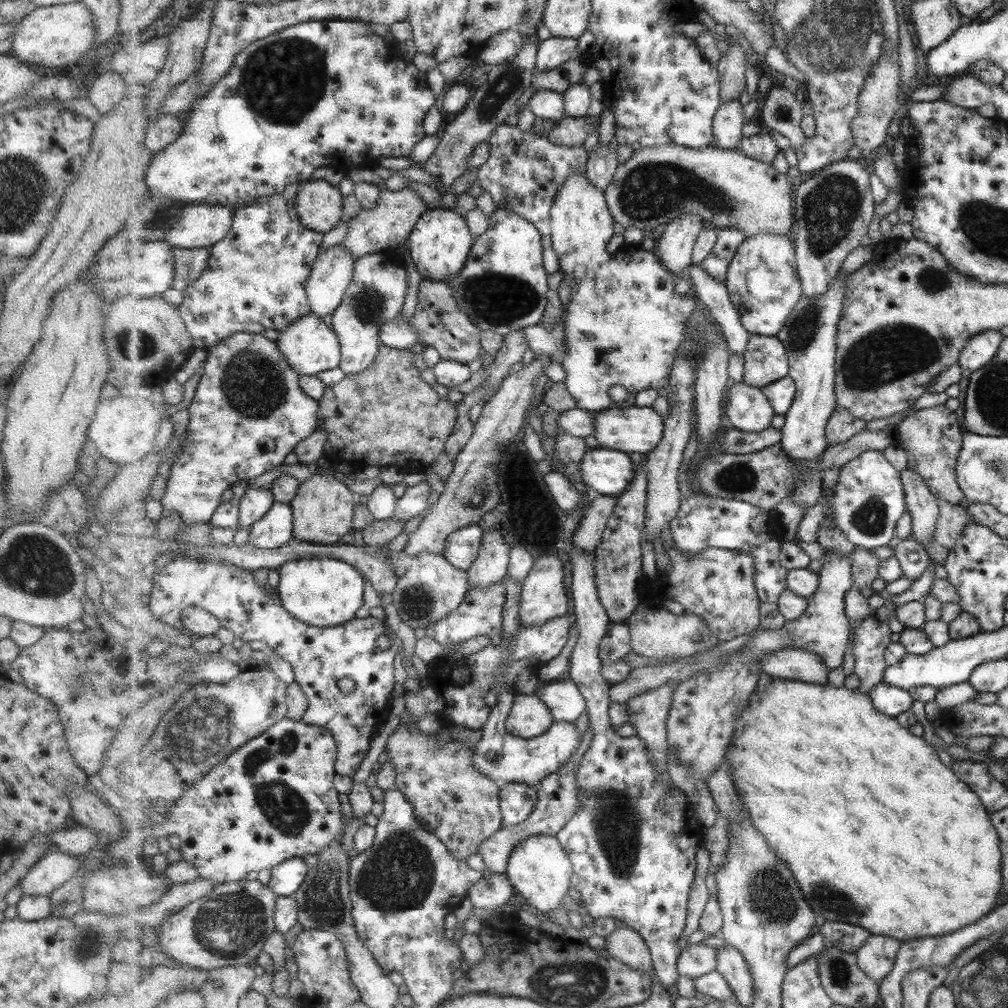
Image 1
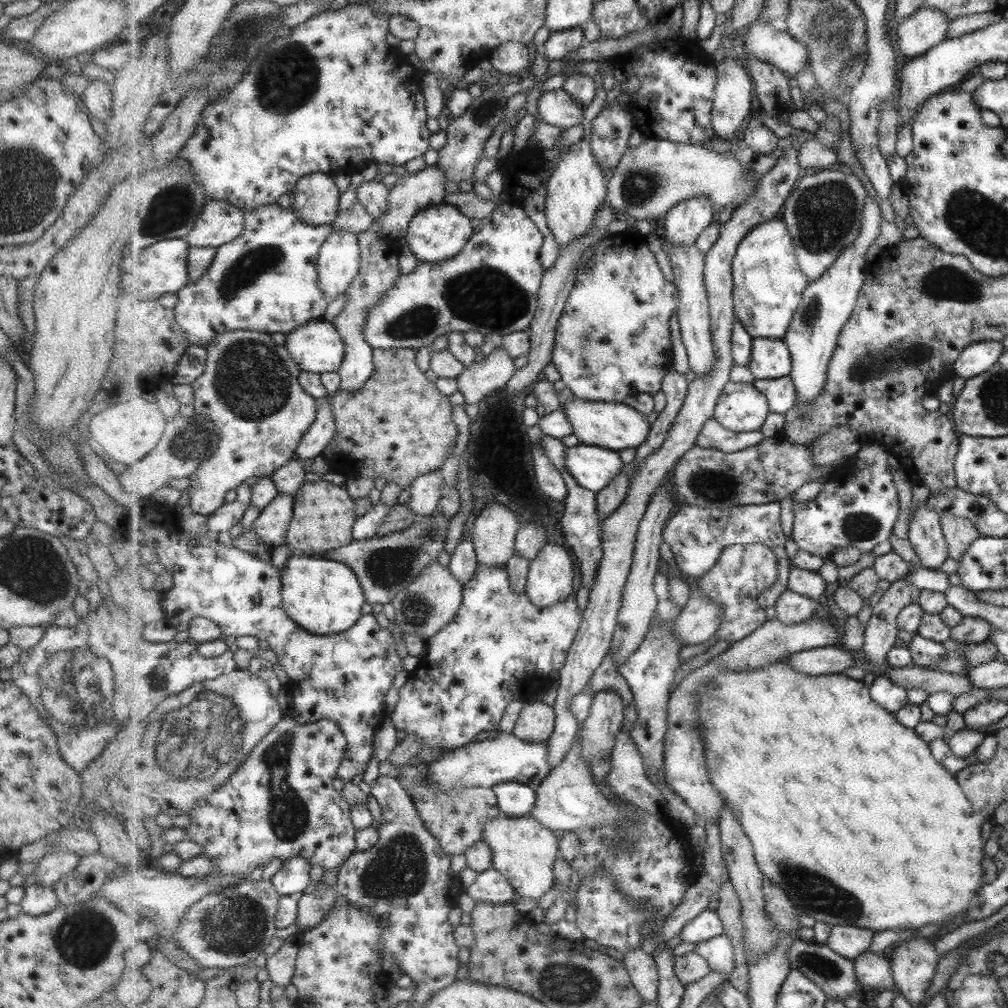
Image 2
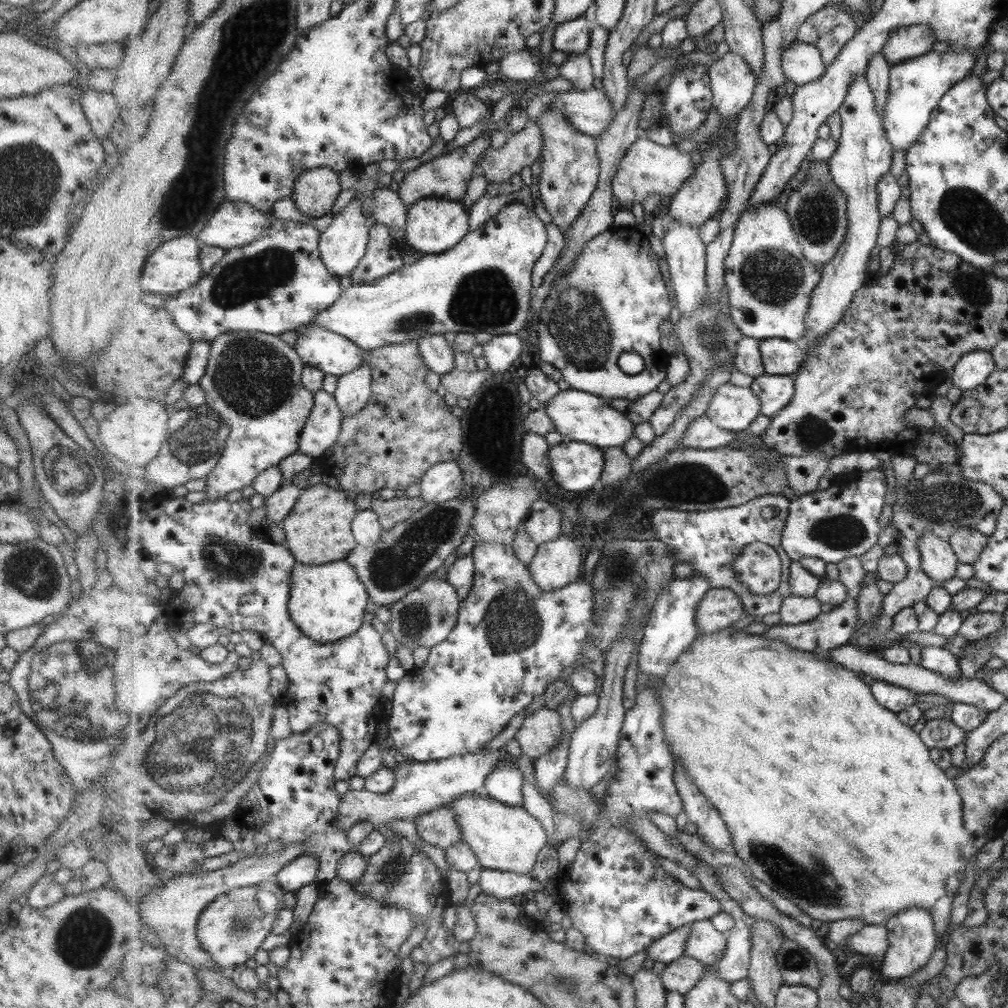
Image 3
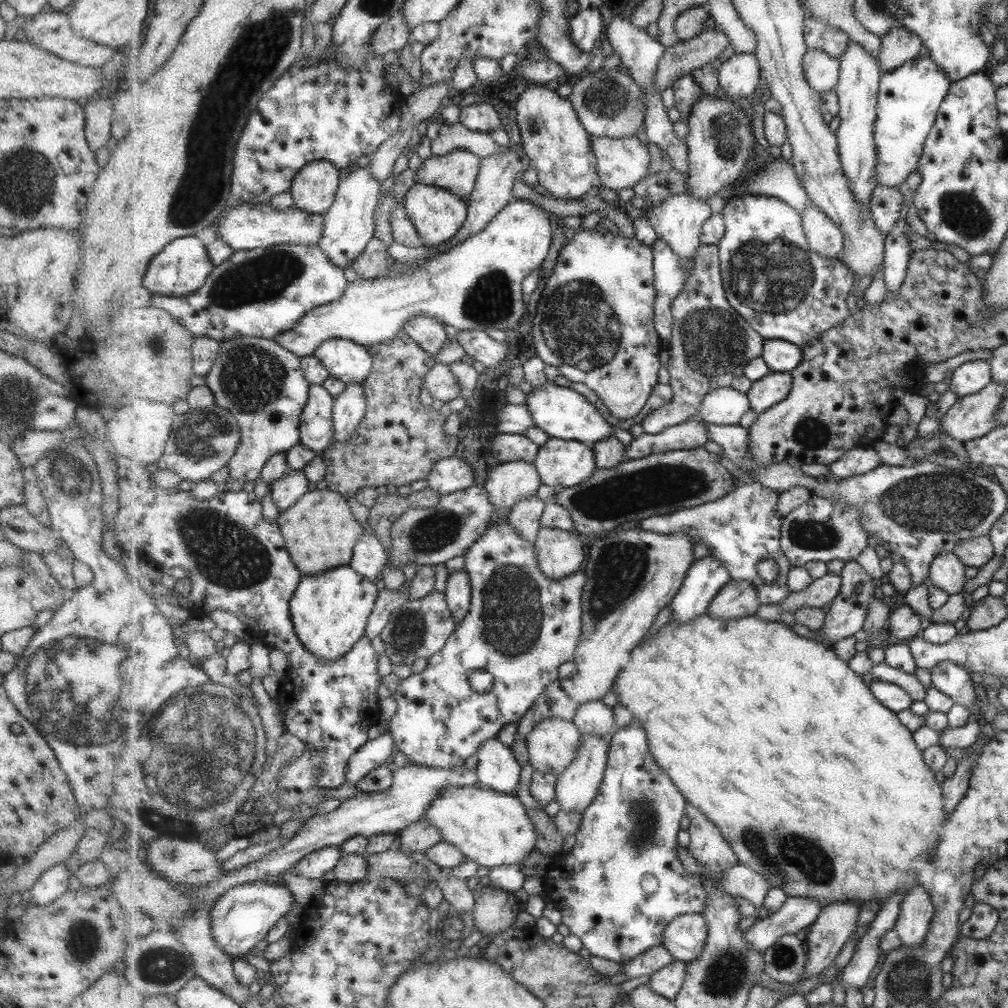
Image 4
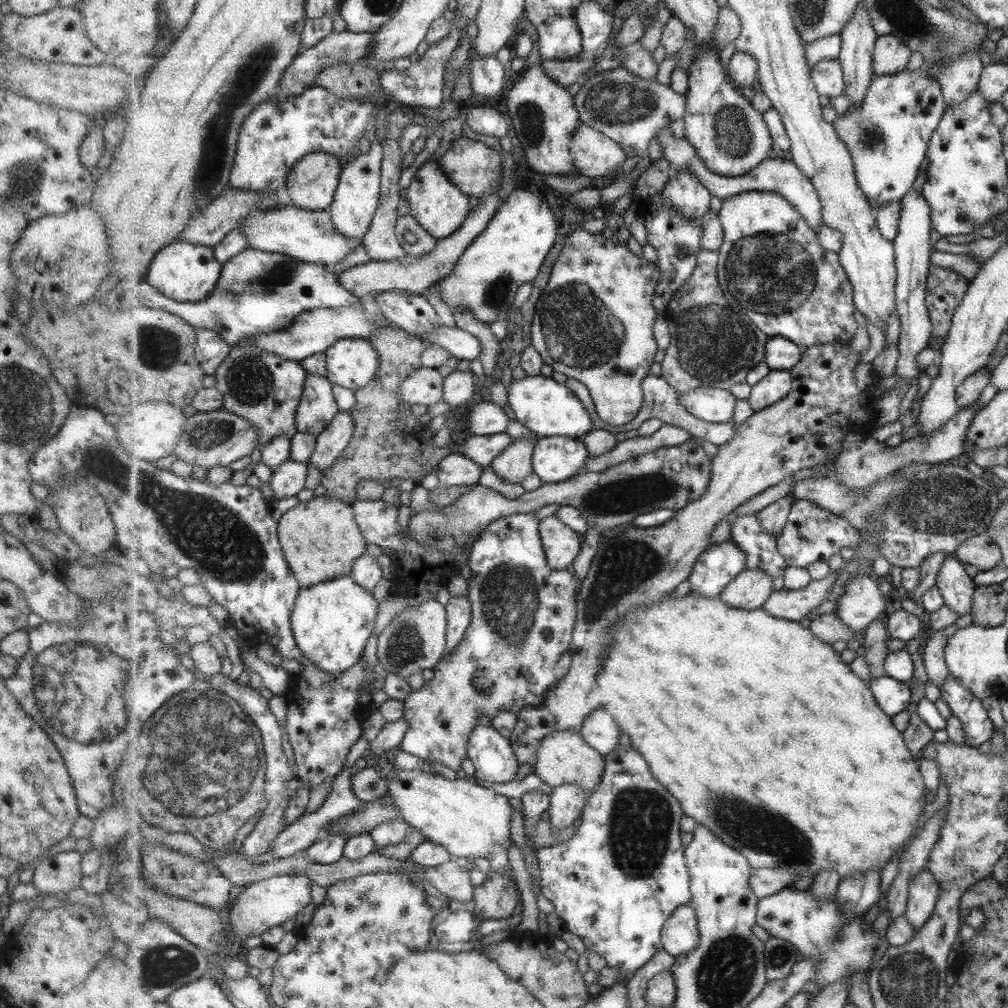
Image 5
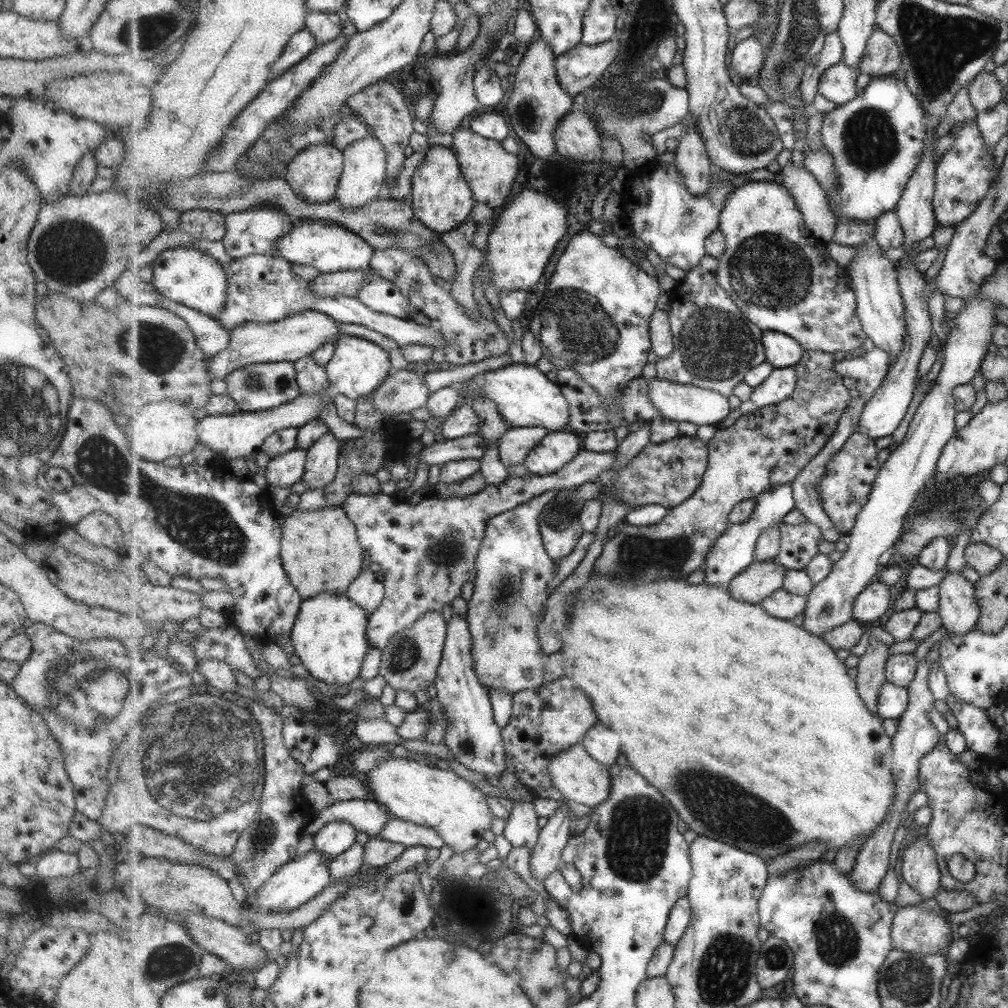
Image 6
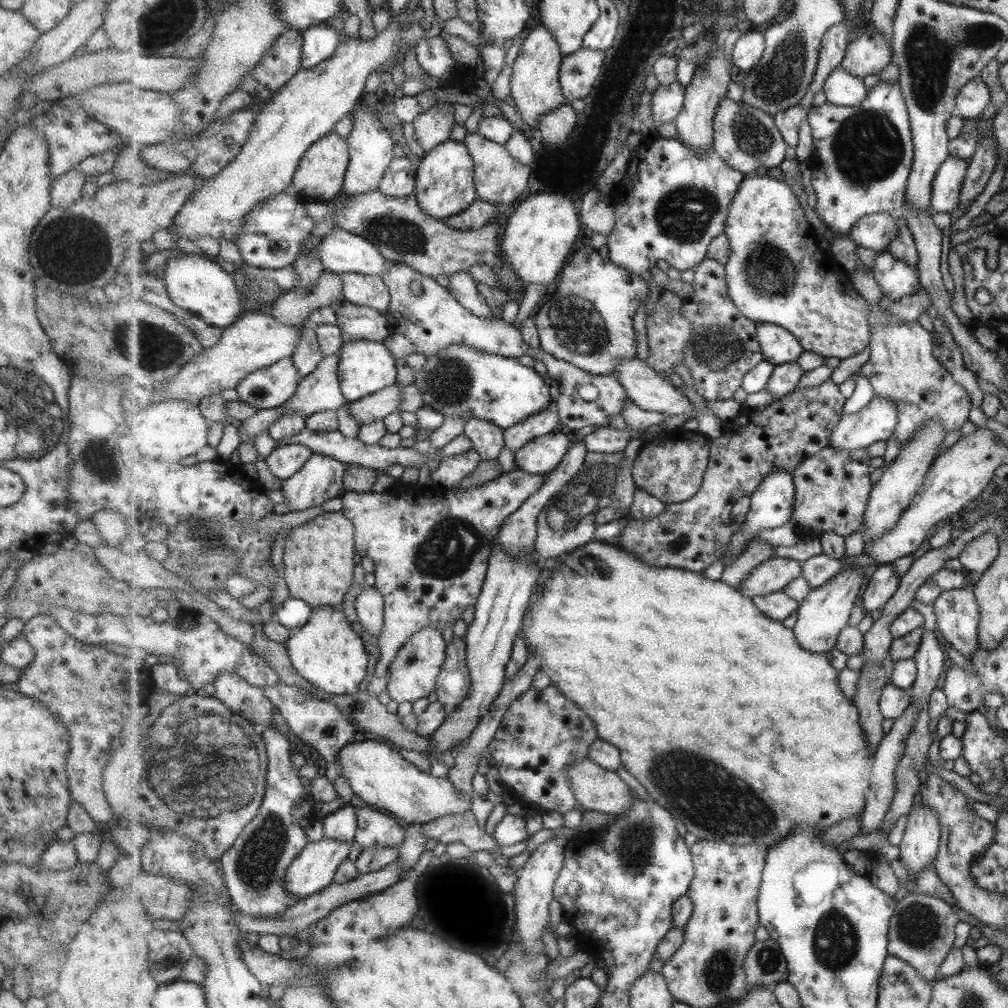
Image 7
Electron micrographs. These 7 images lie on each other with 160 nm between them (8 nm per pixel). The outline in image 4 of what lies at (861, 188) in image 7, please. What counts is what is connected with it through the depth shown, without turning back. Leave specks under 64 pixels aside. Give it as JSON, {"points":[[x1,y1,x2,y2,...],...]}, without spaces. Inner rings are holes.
{"points":[[929,57,911,60,908,64,897,68,894,72,885,73,880,84,880,100,876,123,877,181,879,185,898,188,906,182,913,172,919,169,924,155,928,136,935,126,935,119,948,89,952,86,948,74,944,74,940,66]]}

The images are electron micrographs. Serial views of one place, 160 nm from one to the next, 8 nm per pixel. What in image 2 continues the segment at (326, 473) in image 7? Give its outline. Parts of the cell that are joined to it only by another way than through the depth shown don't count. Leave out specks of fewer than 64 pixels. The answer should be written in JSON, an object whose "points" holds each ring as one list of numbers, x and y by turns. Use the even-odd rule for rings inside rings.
{"points":[[365,231,360,233,360,245,362,254,360,274,348,288,347,302,333,322,346,344,345,361,338,373,342,380,340,390,348,394,363,390,376,371,375,350,364,335,366,312,369,307,384,299,384,294,396,283,401,274,401,268,399,268,401,252,395,240,381,236,377,231]]}

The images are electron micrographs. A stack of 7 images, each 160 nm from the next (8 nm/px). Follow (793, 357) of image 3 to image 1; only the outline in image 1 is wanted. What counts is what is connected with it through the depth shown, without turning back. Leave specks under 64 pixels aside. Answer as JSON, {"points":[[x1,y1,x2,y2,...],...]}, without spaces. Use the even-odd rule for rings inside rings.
{"points":[[751,335,744,354,744,383,764,387,790,373,790,356,779,336]]}

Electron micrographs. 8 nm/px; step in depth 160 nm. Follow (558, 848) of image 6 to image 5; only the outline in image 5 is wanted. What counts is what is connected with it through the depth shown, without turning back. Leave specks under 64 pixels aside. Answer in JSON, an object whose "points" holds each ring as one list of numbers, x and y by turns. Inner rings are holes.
{"points":[[564,784,553,789,548,808,552,829,556,832,572,827,582,816,589,796,578,784]]}

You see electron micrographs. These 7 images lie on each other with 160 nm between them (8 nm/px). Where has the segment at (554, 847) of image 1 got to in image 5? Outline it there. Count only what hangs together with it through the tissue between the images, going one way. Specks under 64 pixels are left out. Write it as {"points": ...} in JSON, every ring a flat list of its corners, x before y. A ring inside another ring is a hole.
{"points":[[395,768,394,779,388,781,388,795,397,808,400,808,400,816,412,827,420,830,426,836,427,841,444,846,454,857,471,858,482,857,490,860,490,854,495,845,508,846,511,836,510,822,512,819,512,802,509,798,496,794,493,790,485,788,462,775,454,780,448,780,445,776,437,775,427,768,415,770,403,770]]}

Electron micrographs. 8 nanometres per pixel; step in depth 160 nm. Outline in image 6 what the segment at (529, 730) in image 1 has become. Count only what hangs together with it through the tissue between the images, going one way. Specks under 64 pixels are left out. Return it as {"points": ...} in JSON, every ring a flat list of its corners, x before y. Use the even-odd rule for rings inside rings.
{"points":[[583,743,576,744,571,748,566,748,559,756,552,758,549,767,554,786,557,788,565,800,588,806,590,808,607,803,612,792,612,772,610,767,595,760]]}

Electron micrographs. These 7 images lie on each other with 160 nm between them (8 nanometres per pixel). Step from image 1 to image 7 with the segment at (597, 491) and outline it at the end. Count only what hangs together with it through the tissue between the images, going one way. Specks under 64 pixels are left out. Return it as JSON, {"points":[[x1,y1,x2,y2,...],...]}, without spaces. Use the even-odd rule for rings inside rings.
{"points":[[563,432,538,436,531,442,523,445,523,448,515,453,515,468,536,474,551,472,560,466,564,456,568,454,569,447,571,447,572,444,573,439,571,434,563,434]]}

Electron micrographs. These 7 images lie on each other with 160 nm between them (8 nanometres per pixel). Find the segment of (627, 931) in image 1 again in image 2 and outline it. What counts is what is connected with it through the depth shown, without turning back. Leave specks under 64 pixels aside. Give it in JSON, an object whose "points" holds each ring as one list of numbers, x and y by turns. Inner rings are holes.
{"points":[[642,947,628,952,622,956,629,976,632,977,633,984,640,990,641,997,645,1004,658,1003,660,972,657,961,651,954,647,954]]}

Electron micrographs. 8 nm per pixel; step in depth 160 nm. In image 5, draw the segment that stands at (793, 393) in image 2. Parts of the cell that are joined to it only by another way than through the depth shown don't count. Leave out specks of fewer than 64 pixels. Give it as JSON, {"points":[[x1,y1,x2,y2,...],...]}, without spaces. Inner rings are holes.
{"points":[[772,370,769,376,753,387,748,401,756,413,787,398,792,388,793,377,790,371]]}

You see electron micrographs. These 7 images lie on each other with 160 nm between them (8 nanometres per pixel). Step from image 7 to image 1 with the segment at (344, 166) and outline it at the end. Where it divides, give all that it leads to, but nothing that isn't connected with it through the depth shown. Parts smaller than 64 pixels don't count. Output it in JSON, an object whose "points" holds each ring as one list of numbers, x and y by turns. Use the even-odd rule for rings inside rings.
{"points":[[325,180,303,181,294,200,300,221,315,232,327,234,343,218,341,190]]}

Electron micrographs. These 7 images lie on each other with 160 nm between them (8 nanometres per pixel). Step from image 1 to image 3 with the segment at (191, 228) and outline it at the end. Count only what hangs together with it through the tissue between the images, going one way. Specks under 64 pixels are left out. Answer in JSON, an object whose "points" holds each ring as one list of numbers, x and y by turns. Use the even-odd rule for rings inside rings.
{"points":[[226,200,198,238,202,244,224,248,226,251,241,248,265,234,272,225,272,217,273,213,261,212,248,202]]}

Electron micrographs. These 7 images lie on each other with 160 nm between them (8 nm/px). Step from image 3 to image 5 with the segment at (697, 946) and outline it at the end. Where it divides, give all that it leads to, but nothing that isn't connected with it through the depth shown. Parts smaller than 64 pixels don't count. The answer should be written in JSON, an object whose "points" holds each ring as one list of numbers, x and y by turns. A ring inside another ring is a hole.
{"points":[[689,902,669,917,662,932,664,949,674,957,692,951,701,942,696,906]]}

